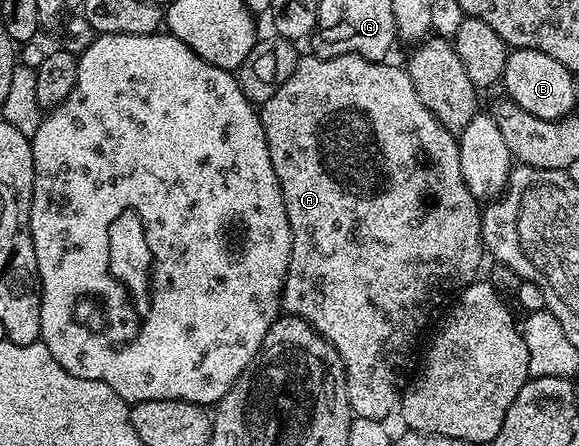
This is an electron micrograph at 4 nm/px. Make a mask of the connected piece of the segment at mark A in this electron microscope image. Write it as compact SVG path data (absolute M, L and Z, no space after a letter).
M344 54L343 56L335 56L334 58L319 58L316 56L302 57L297 63L295 72L291 72L291 76L287 80L287 84L283 84L279 88L279 92L275 92L275 96L271 96L271 100L267 100L260 107L259 113L261 123L263 124L263 132L265 139L269 145L271 152L271 164L275 168L275 176L281 185L283 192L283 204L287 208L287 220L291 228L291 256L289 257L289 267L287 268L287 276L285 277L285 286L281 290L281 305L286 315L294 318L302 318L307 324L311 324L314 330L326 338L333 345L333 349L337 351L339 357L345 365L345 383L347 384L347 392L351 400L351 408L354 415L358 418L380 418L388 419L388 414L398 409L401 405L401 395L403 387L406 385L405 369L409 366L409 361L413 358L413 349L417 346L417 337L424 332L429 326L429 321L433 318L433 313L444 304L448 303L458 292L465 289L470 282L478 277L477 269L481 266L481 254L483 255L483 243L481 240L481 212L482 207L479 205L478 199L467 188L467 184L463 180L463 172L459 168L459 148L457 147L458 139L447 128L443 128L443 124L437 122L432 112L427 108L427 104L423 104L423 100L419 98L419 92L415 90L415 84L411 84L411 76L408 69L397 66L388 66L388 61L382 60L373 62L369 58L364 58L358 54Z

